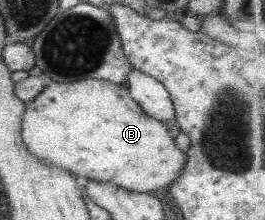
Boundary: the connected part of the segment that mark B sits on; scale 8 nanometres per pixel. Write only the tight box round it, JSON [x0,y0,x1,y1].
[20,79,186,193]

